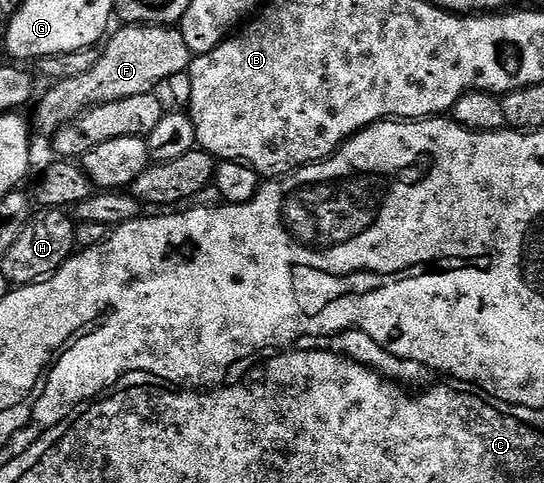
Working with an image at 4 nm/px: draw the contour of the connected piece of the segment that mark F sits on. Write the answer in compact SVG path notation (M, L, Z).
M125 24L115 32L104 41L99 62L87 70L87 74L56 81L52 85L53 89L41 101L36 101L37 113L31 116L31 124L45 138L52 138L60 128L73 123L95 106L128 96L156 93L160 84L162 87L172 75L188 72L189 65L193 63L193 51L187 46L180 27L167 24Z

